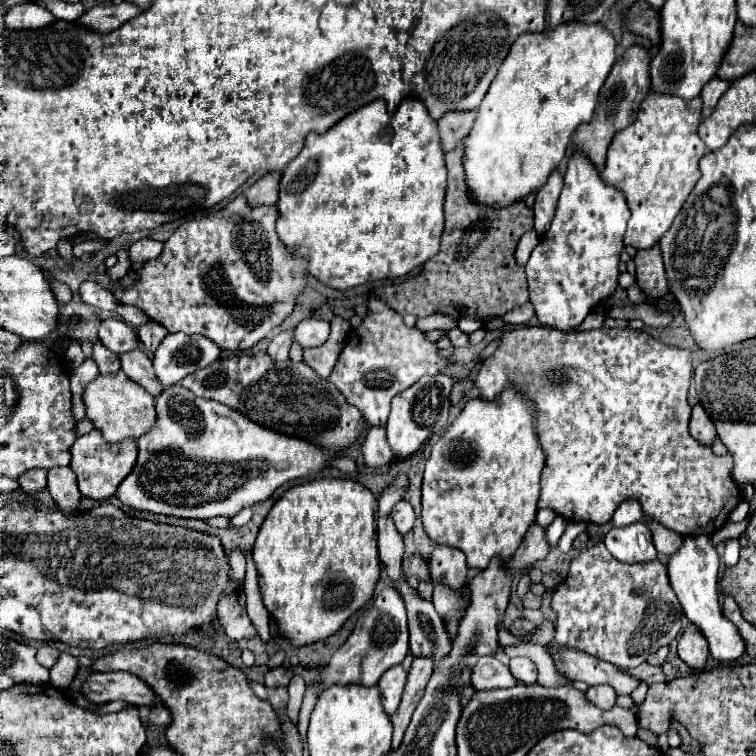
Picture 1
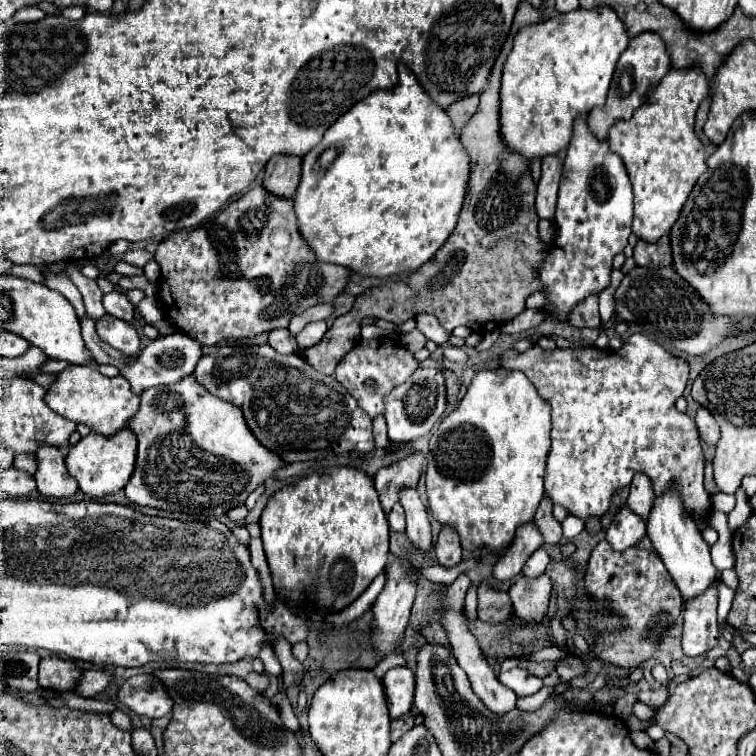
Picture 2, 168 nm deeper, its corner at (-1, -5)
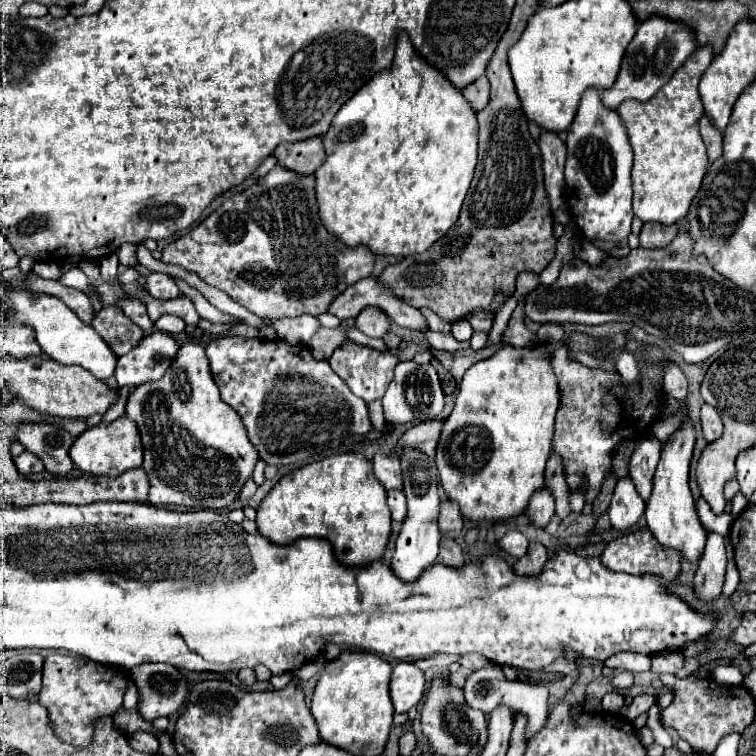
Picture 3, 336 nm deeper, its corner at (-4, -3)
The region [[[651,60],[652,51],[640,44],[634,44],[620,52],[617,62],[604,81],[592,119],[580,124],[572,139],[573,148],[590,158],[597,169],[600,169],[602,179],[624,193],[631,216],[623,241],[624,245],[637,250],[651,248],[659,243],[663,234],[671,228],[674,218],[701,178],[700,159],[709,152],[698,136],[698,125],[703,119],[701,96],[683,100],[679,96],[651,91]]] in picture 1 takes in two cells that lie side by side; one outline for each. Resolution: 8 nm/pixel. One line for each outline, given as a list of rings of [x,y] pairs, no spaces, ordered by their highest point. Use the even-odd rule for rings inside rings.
[[[634,44],[620,52],[617,62],[604,81],[592,119],[580,124],[573,134],[573,148],[584,152],[600,171],[604,168],[607,151],[614,134],[636,120],[640,103],[651,92],[651,60],[652,51],[646,50],[640,44]]]
[[[651,91],[640,103],[636,120],[614,134],[601,176],[624,193],[631,212],[624,245],[641,250],[659,243],[701,178],[700,159],[709,152],[698,136],[702,105],[701,96],[683,100]]]

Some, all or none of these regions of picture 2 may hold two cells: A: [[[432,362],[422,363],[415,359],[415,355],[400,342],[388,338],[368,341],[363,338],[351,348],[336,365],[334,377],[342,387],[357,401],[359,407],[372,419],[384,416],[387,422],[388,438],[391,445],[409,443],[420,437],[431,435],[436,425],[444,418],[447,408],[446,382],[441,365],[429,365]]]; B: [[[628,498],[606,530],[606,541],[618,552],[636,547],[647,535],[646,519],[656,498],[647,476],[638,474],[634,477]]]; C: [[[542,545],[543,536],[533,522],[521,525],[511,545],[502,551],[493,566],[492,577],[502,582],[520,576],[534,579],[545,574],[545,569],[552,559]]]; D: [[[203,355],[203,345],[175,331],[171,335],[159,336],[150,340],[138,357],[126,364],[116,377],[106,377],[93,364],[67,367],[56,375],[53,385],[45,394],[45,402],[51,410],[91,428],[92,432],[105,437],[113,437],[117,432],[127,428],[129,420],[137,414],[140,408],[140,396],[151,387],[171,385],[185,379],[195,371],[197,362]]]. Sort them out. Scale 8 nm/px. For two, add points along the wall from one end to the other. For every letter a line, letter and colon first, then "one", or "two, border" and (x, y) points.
A: two, border (423, 363), (411, 376), (395, 386), (384, 397), (384, 415)
B: two, border (625, 506), (635, 513), (645, 520)
C: two, border (541, 548), (539, 547), (524, 562), (521, 571), (522, 575)
D: two, border (120, 374), (128, 382), (130, 389), (139, 396)

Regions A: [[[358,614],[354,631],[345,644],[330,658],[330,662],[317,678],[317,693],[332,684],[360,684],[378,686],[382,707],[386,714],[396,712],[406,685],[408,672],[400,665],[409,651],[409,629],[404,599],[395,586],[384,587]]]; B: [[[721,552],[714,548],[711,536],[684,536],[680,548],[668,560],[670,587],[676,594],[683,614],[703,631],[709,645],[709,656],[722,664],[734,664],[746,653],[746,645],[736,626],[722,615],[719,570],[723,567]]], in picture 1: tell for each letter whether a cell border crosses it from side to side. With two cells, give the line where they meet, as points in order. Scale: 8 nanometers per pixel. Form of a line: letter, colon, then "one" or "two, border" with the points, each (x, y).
A: two, border (399, 664), (392, 665), (377, 680), (377, 685)
B: one

